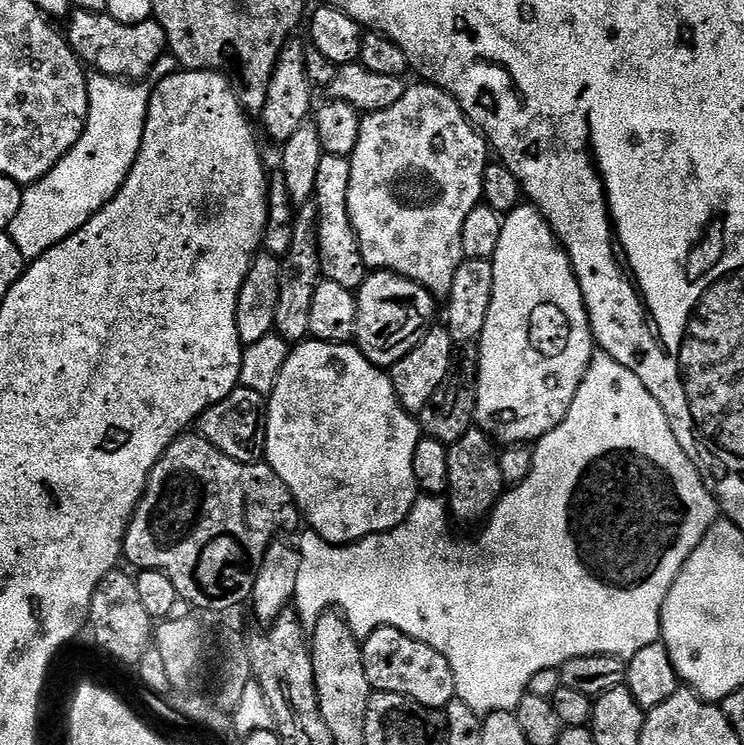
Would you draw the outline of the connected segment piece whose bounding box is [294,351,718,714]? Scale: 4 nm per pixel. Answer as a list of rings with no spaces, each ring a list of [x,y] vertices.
[[[597,351],[592,365],[582,378],[582,386],[578,386],[578,394],[566,418],[562,418],[560,425],[535,445],[530,474],[520,484],[509,487],[500,497],[500,501],[487,517],[480,536],[473,540],[459,540],[452,533],[453,521],[450,519],[449,505],[441,497],[427,494],[417,499],[403,524],[391,528],[388,532],[375,532],[355,544],[331,544],[317,532],[305,531],[305,536],[298,540],[300,565],[294,611],[301,625],[308,630],[315,628],[318,618],[322,618],[324,613],[336,609],[339,609],[358,638],[374,634],[374,630],[379,628],[402,630],[402,634],[418,642],[426,642],[426,646],[438,650],[438,654],[442,654],[446,662],[450,662],[450,670],[454,670],[456,679],[456,699],[466,702],[470,710],[481,714],[511,712],[522,702],[528,692],[530,678],[534,678],[538,670],[559,668],[570,658],[579,656],[631,658],[638,654],[638,650],[657,643],[661,639],[660,615],[666,602],[666,594],[670,594],[670,586],[674,586],[686,558],[694,554],[698,542],[702,542],[702,538],[717,519],[716,497],[702,482],[694,462],[686,458],[686,450],[678,446],[678,438],[674,438],[674,430],[670,430],[670,422],[662,406],[658,406],[654,394],[650,394],[650,390],[646,390],[646,386],[642,386],[640,379],[630,370],[626,370],[626,366],[612,359],[610,354]]]

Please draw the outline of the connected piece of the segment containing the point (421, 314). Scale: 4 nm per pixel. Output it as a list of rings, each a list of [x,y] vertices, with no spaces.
[[[373,271],[365,275],[364,285],[356,292],[358,302],[358,322],[354,343],[370,363],[385,370],[406,358],[418,342],[422,342],[425,332],[437,323],[437,297],[418,282],[400,276],[397,272]]]

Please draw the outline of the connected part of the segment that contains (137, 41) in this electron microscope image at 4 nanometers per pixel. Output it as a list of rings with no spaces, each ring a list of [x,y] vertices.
[[[76,10],[68,22],[66,39],[69,46],[89,69],[96,68],[92,70],[102,76],[115,76],[129,82],[143,81],[159,62],[160,55],[165,55],[168,46],[162,26],[152,18],[140,25],[123,25],[107,14]]]

